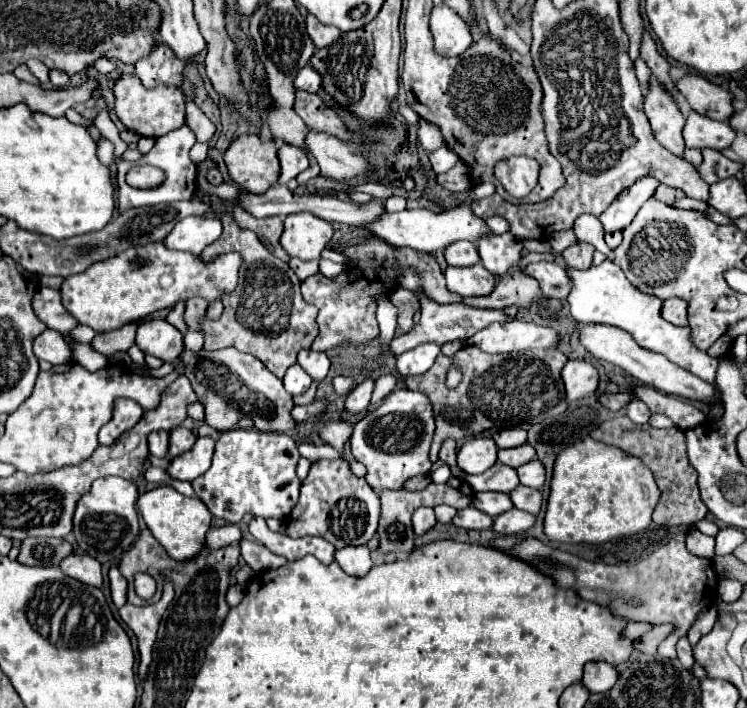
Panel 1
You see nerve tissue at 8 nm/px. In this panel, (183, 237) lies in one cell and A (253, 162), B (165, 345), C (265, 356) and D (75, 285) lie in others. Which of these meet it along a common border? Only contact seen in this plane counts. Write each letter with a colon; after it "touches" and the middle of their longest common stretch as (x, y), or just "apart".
A: apart
B: apart
C: touches (218, 236)
D: touches (178, 250)

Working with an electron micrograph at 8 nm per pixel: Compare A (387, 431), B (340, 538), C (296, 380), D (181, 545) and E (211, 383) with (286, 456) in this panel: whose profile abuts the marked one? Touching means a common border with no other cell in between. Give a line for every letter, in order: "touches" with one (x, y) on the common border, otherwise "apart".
A: apart
B: touches (297, 501)
C: apart
D: touches (205, 506)
E: touches (270, 432)

